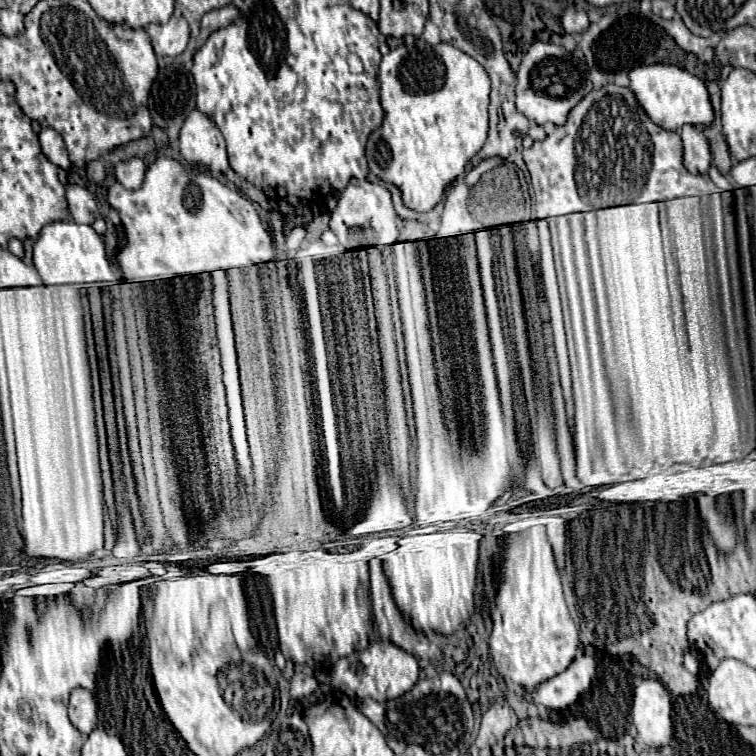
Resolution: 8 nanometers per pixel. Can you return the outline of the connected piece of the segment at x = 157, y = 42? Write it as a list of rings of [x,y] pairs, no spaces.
[[[171,16],[165,24],[149,24],[145,30],[153,40],[155,54],[181,54],[189,42],[189,24],[183,16]]]

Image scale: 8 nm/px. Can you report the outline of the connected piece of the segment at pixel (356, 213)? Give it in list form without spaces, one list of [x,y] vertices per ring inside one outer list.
[[[351,178],[349,186],[339,196],[335,212],[331,214],[329,228],[337,234],[339,244],[347,250],[395,244],[399,230],[397,230],[397,212],[391,200],[391,192],[381,184],[369,182],[367,178],[363,180]]]

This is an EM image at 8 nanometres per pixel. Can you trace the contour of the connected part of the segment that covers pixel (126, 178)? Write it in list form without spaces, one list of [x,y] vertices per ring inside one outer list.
[[[131,158],[127,162],[119,162],[115,166],[115,178],[129,190],[135,190],[143,184],[143,176],[145,176],[145,162],[141,158]]]

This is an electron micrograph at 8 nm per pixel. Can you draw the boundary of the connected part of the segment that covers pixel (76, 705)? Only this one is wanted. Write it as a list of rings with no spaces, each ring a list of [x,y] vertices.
[[[75,688],[69,700],[69,720],[83,734],[89,736],[97,724],[97,702],[89,690]]]

